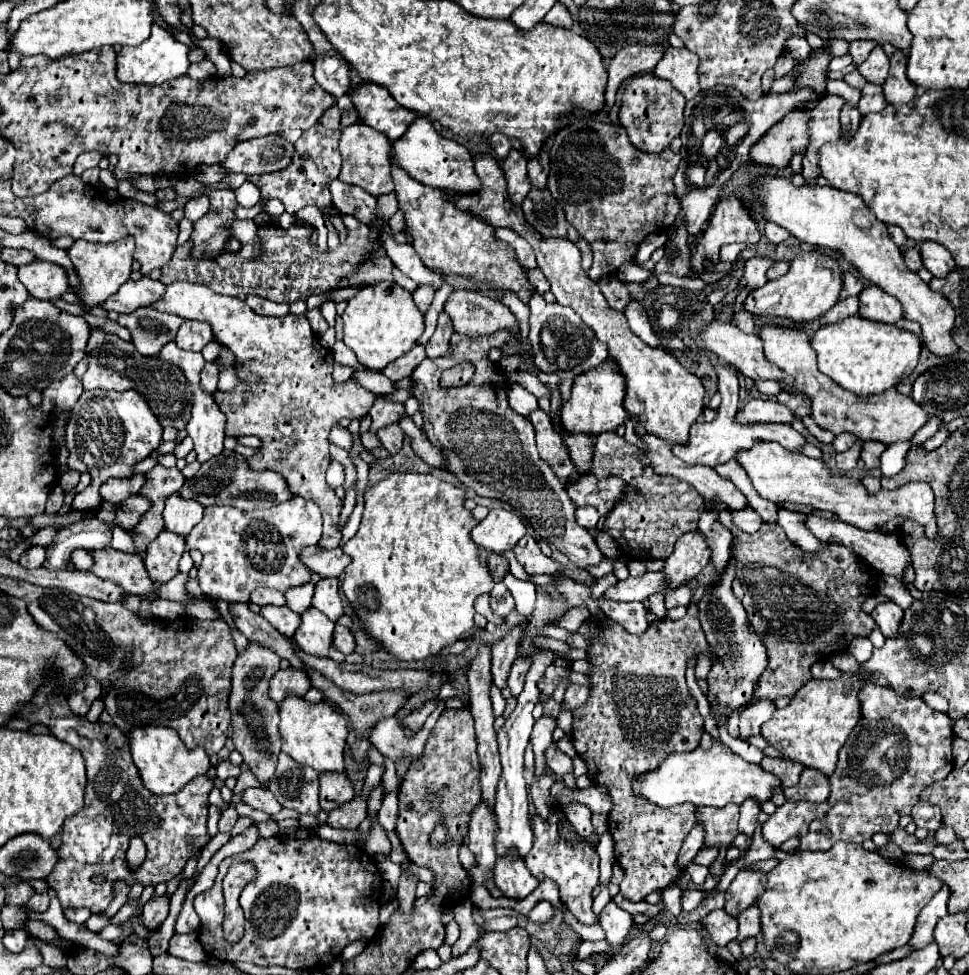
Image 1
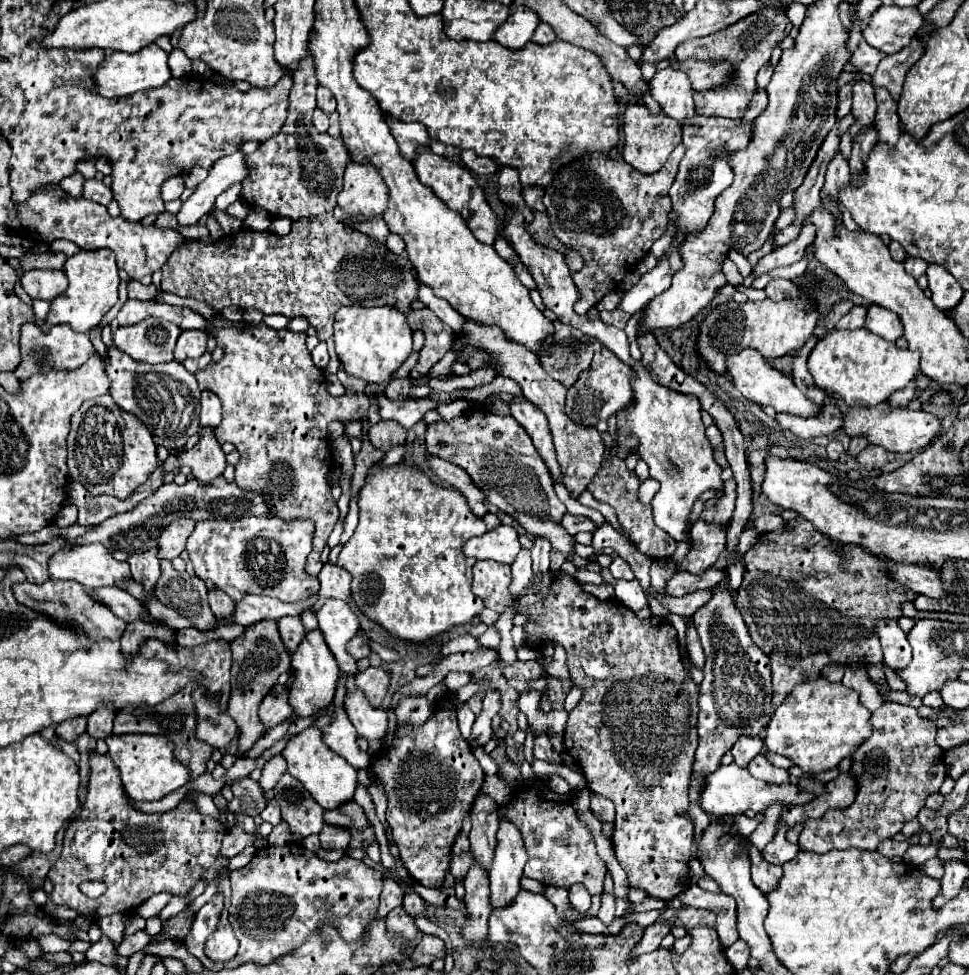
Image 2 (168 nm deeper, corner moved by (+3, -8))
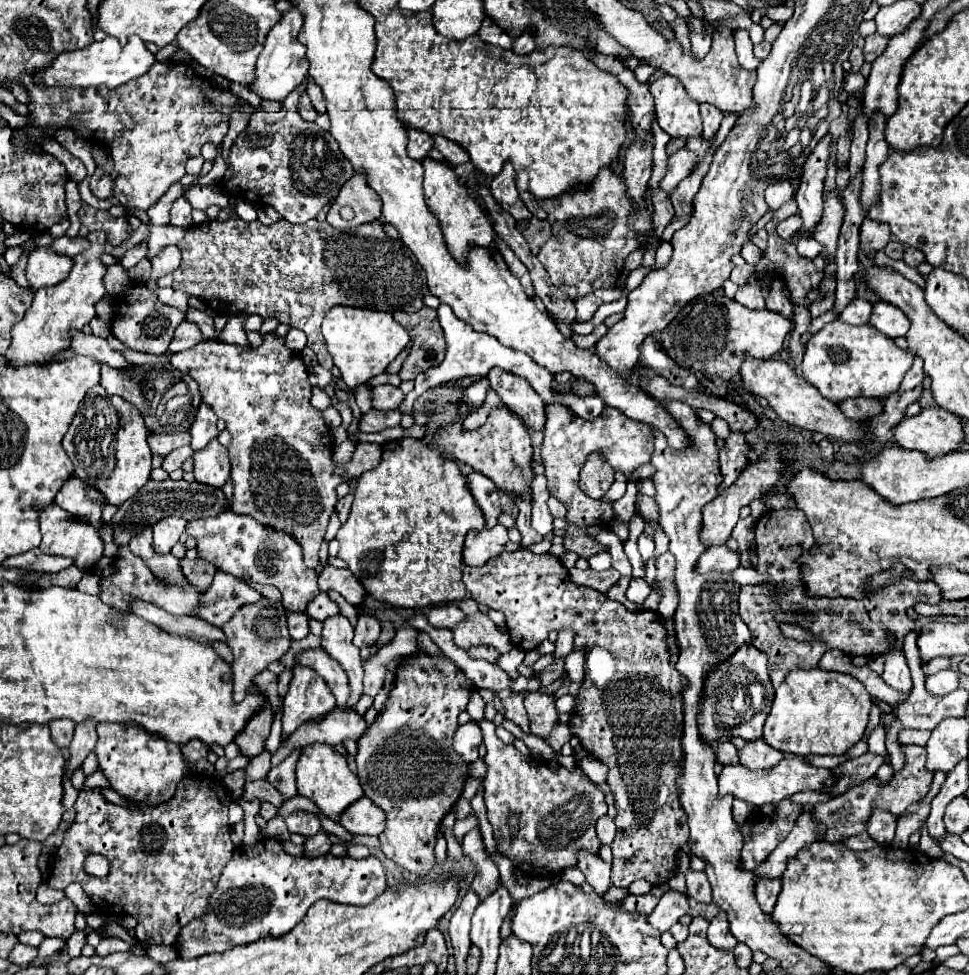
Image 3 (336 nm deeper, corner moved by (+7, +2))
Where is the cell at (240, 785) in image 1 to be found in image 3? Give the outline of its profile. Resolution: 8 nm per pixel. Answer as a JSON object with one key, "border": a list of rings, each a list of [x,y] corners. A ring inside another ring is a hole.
{"border":[[[264,750],[262,754],[258,754],[256,758],[250,760],[250,764],[244,768],[244,780],[252,782],[252,780],[262,780],[268,770],[270,770],[270,754]]]}

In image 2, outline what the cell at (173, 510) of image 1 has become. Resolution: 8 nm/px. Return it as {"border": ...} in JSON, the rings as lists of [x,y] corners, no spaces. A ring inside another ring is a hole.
{"border":[[[182,518],[182,520],[174,520],[172,524],[168,524],[168,528],[162,532],[160,540],[158,540],[158,548],[160,548],[160,556],[166,560],[172,560],[176,556],[182,554],[188,536],[192,534],[196,522],[190,518]]]}

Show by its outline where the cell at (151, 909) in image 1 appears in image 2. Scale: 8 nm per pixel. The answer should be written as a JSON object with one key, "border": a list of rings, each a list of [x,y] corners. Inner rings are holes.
{"border":[[[138,930],[136,934],[132,934],[132,936],[124,936],[124,940],[122,940],[122,944],[118,946],[118,954],[120,956],[132,956],[134,952],[138,952],[138,950],[142,950],[146,944],[150,942],[150,936],[146,934],[146,930]]]}

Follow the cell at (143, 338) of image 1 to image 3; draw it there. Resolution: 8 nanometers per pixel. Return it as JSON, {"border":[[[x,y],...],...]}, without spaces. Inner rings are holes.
{"border":[[[130,284],[114,300],[114,316],[112,316],[110,330],[130,350],[138,350],[146,354],[166,354],[168,344],[172,342],[172,334],[182,320],[184,314],[178,308],[162,304],[158,296],[152,290],[148,290],[144,284]]]}

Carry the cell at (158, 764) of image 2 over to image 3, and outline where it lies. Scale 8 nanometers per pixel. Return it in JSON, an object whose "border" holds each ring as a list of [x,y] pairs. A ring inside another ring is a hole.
{"border":[[[100,722],[96,732],[98,744],[94,754],[98,756],[98,770],[106,776],[112,790],[144,806],[158,806],[174,796],[178,782],[188,772],[180,746],[162,742],[162,738],[150,738],[150,734],[146,734],[146,730],[138,730],[138,726],[124,730],[118,724]]]}

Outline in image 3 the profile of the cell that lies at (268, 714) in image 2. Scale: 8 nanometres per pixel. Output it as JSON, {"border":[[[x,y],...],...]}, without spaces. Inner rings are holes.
{"border":[[[266,704],[266,710],[262,710],[260,716],[254,716],[250,720],[250,726],[246,726],[246,730],[236,738],[240,754],[246,758],[254,758],[254,756],[262,754],[264,742],[270,734],[270,726],[272,726],[272,710]]]}

